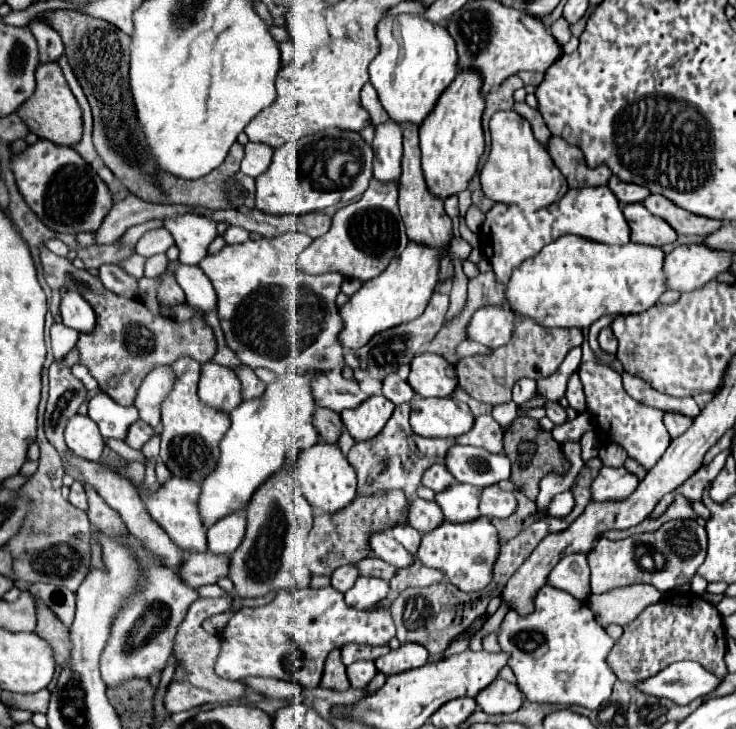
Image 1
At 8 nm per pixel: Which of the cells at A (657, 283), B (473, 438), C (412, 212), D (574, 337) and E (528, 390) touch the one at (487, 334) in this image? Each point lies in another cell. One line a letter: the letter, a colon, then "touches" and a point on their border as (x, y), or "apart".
A: touches (511, 309)
B: apart
C: apart
D: touches (509, 339)
E: apart

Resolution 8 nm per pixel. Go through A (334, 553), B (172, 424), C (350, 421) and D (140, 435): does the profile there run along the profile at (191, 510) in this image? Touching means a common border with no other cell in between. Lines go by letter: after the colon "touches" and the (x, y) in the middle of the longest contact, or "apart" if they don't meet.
A: apart
B: touches (188, 479)
C: apart
D: apart

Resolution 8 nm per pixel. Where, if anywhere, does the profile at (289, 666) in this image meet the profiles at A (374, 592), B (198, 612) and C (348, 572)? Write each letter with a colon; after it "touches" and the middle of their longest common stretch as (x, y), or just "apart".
A: touches (350, 606)
B: touches (215, 663)
C: touches (336, 589)

